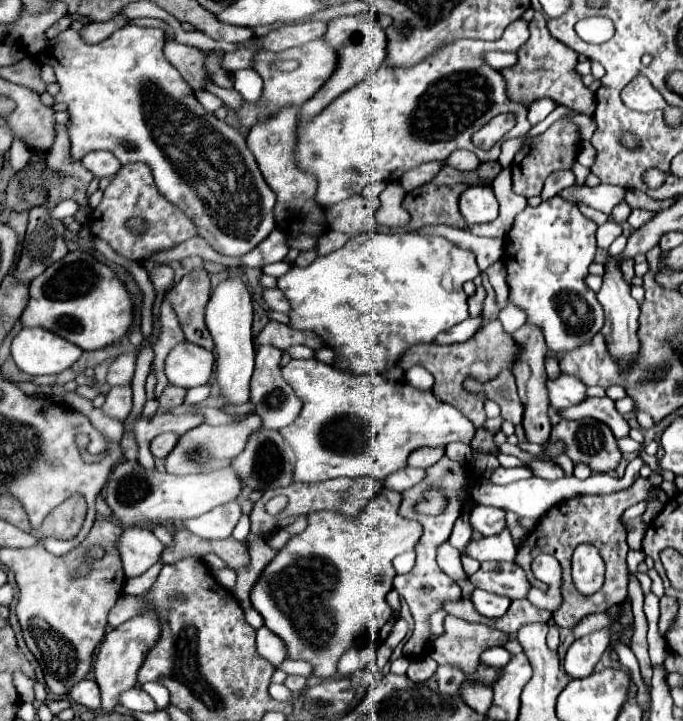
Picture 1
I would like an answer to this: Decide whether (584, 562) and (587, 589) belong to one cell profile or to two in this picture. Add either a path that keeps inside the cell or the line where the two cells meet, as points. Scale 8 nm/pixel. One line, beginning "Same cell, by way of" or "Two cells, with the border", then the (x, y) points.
Same cell, by way of (588, 574), (586, 588)

